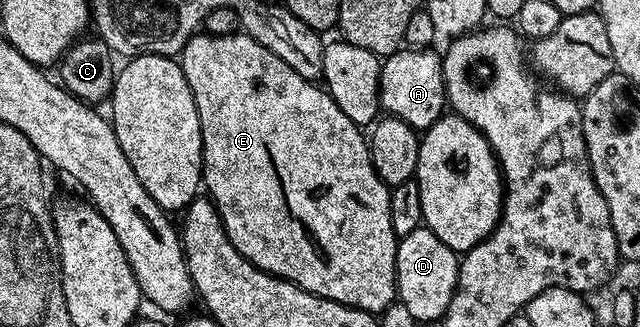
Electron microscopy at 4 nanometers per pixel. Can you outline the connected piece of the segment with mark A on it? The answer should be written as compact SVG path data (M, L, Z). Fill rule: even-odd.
M402 47L381 62L381 109L388 116L398 117L400 121L418 131L430 129L447 109L443 57L440 52L433 52L432 48L411 49Z

